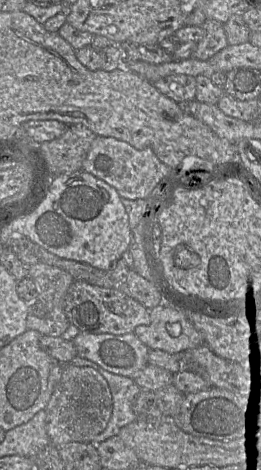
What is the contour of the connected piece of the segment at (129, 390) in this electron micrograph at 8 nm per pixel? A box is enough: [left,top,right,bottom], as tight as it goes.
[71,356,141,443]

